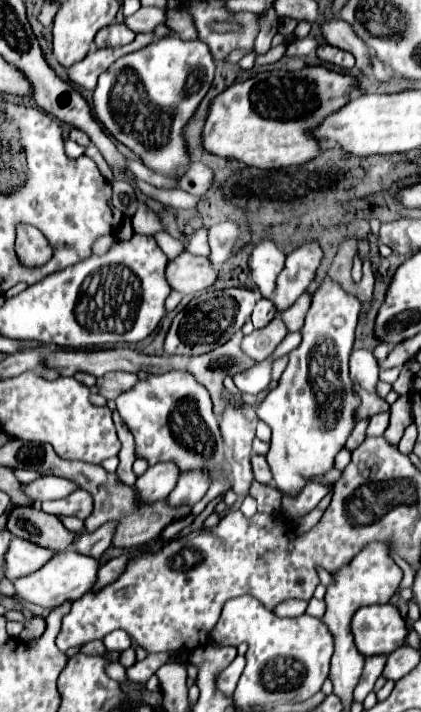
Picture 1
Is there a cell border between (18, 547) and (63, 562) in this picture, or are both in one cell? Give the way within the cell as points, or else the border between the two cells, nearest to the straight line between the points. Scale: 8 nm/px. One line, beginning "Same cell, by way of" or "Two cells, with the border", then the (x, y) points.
Two cells, with the border (13, 581), (37, 571), (44, 563), (53, 559), (55, 554)

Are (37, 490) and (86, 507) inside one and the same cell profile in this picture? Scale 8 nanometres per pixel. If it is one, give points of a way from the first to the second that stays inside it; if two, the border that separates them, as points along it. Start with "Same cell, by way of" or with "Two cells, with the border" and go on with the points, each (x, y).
Two cells, with the border (39, 506), (42, 503), (45, 503), (46, 501), (63, 499), (64, 497), (66, 497), (66, 495), (70, 495), (72, 491), (77, 491), (79, 489)

